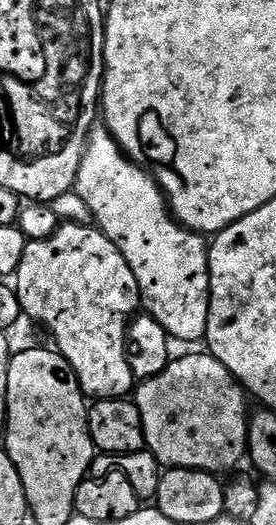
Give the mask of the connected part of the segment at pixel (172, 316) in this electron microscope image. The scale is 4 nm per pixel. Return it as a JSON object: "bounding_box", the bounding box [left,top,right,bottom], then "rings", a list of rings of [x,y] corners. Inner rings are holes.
{"bounding_box":[74,125,210,343],"rings":[[[105,125],[95,126],[90,133],[86,156],[82,158],[80,173],[74,182],[74,191],[91,210],[93,226],[103,231],[108,241],[112,241],[112,245],[124,253],[124,261],[128,261],[128,269],[132,269],[140,285],[145,314],[155,319],[171,340],[179,339],[182,343],[205,340],[210,308],[210,253],[207,240],[197,232],[189,231],[174,218],[170,204],[154,176],[122,152],[122,146],[114,140],[114,134]]]}

